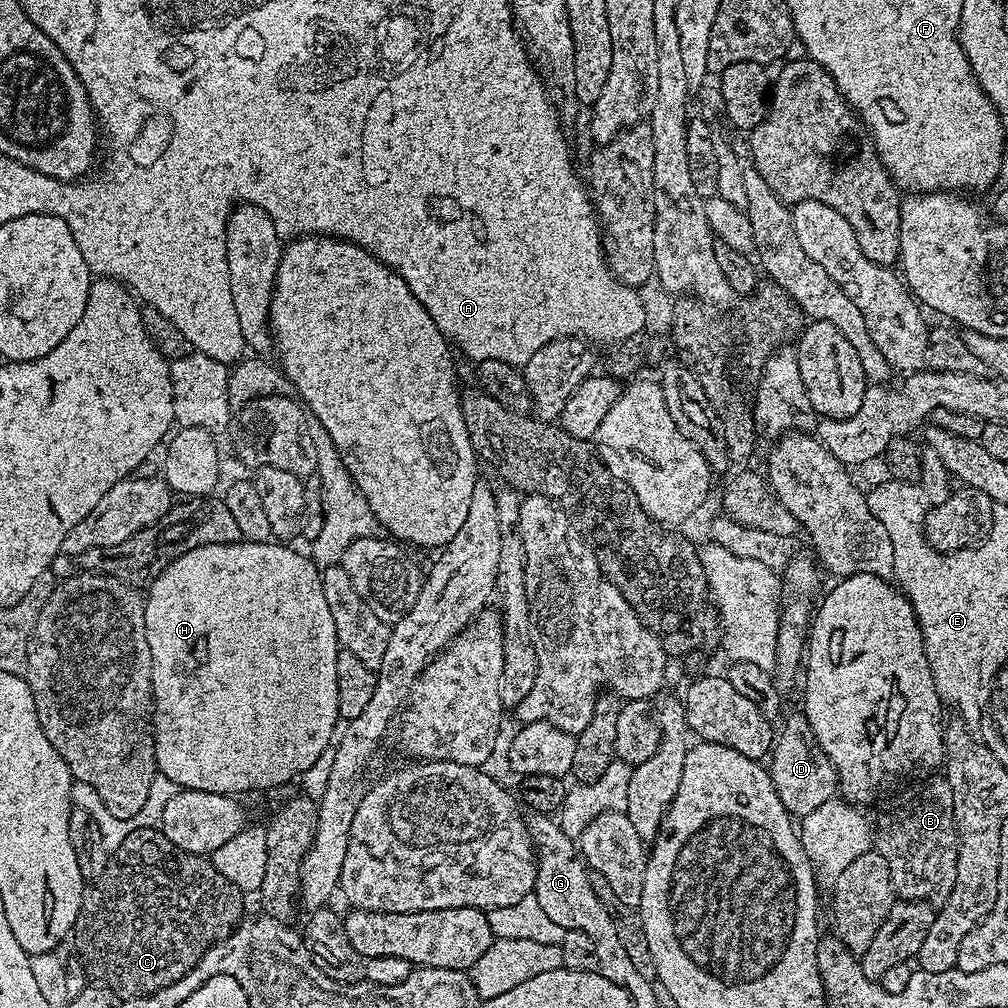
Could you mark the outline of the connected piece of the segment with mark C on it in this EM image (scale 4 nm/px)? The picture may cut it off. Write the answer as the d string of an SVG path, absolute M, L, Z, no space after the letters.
M138 826L128 835L126 842L122 842L122 846L118 846L109 855L106 870L102 870L102 874L98 879L91 881L85 887L80 909L78 910L78 918L70 933L70 940L71 943L76 943L76 956L80 959L80 964L84 967L86 975L93 976L96 979L93 981L97 985L107 988L117 1001L133 1000L139 996L154 994L171 984L181 983L185 979L183 976L196 963L199 965L203 961L205 952L216 945L219 940L226 939L239 926L240 921L245 919L244 900L246 900L245 893L241 892L238 886L234 886L234 882L230 882L222 874L218 874L218 870L208 856L190 854L186 850L174 846L174 842L170 842L170 838L166 838L159 827L144 828L144 826Z

